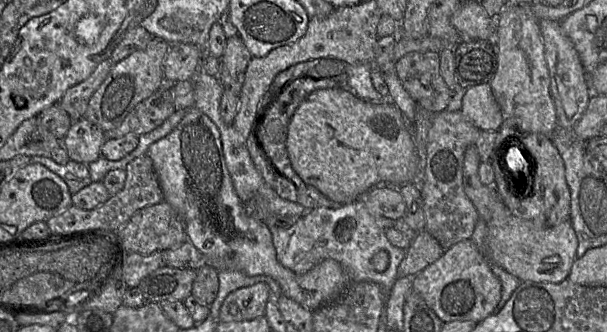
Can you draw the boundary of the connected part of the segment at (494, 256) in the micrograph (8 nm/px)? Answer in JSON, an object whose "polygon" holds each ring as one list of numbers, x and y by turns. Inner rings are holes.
{"polygon":[[510,212,504,223,495,226,487,223,487,249,490,263,498,264,504,270,517,277,521,282,560,283,568,279,571,267,576,258,578,239,570,220,558,225,546,227,536,225,530,220,520,218]]}

